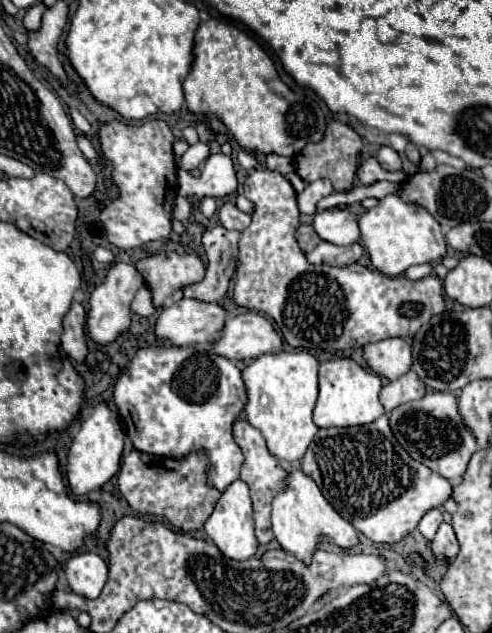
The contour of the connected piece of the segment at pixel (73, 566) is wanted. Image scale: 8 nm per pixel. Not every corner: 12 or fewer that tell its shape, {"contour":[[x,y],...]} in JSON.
{"contour":[[95,553],[73,555],[65,577],[73,593],[97,599],[107,563]]}

